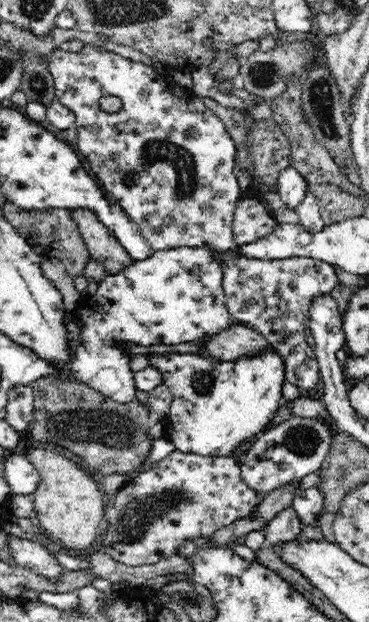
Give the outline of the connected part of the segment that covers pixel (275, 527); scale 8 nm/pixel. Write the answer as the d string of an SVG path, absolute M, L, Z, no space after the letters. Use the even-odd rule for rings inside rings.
M292 506L281 510L262 528L264 540L268 546L277 546L281 541L287 541L299 536L301 532L299 515Z

